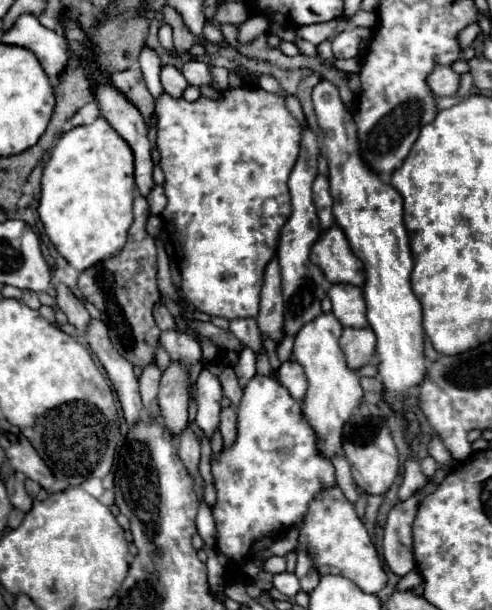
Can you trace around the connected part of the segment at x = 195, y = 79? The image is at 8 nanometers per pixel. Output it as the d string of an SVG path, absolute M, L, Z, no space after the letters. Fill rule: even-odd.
M188 60L182 68L182 74L184 78L188 80L188 84L196 86L196 88L202 88L202 86L214 86L214 76L210 72L210 66L204 64L204 62L194 62L194 60Z

